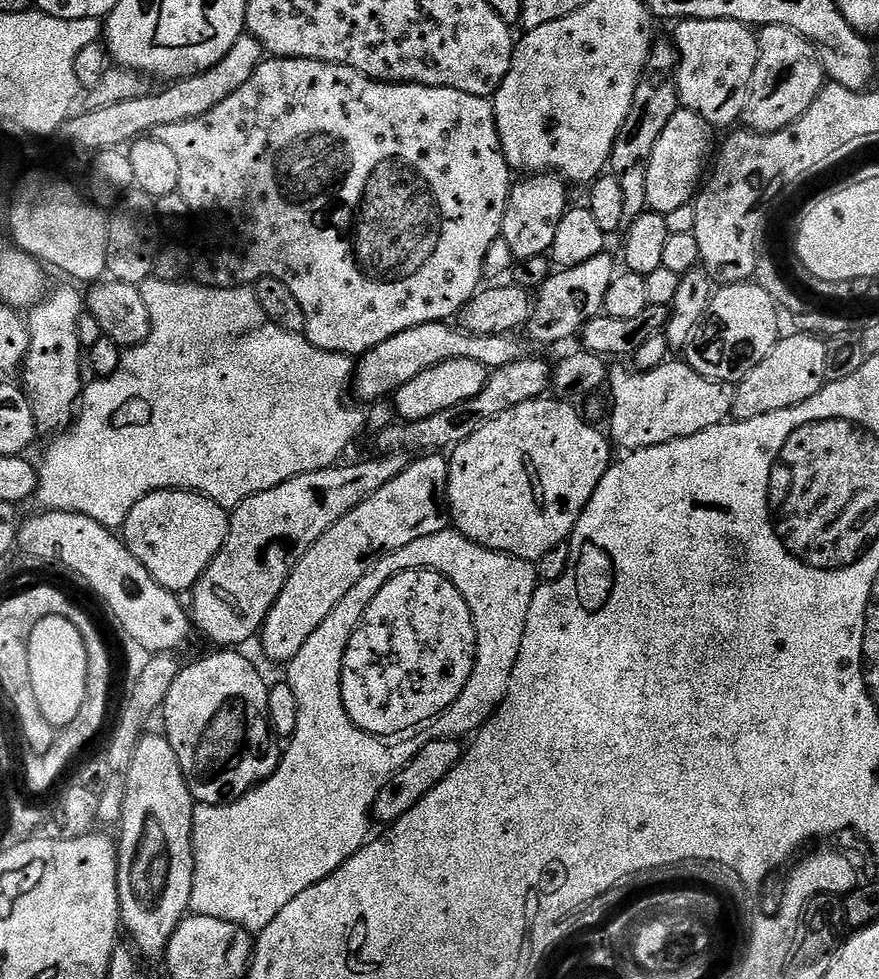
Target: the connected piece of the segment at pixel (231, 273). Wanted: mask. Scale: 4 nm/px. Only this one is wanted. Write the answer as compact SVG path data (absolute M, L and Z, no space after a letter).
M279 58L265 59L264 63L254 70L254 78L242 86L222 106L214 106L210 114L202 114L202 118L194 118L190 122L176 122L174 126L162 126L154 134L155 139L160 140L164 145L170 146L171 152L178 161L178 174L180 175L180 196L190 202L190 210L200 224L204 227L204 237L200 240L200 256L198 252L198 272L201 272L203 283L213 288L242 288L255 285L256 281L264 280L268 276L278 282L286 282L290 294L298 298L302 306L302 314L306 314L306 326L304 332L308 340L316 348L321 348L327 352L337 352L343 356L359 358L365 352L374 350L386 338L394 338L394 334L402 334L402 330L414 330L414 326L423 324L439 324L451 321L452 315L463 313L468 301L476 295L484 280L484 263L486 262L486 252L495 240L501 239L504 230L504 215L508 205L508 196L512 192L514 183L514 173L508 167L504 157L504 147L498 134L496 125L496 109L491 99L474 94L466 94L462 90L453 88L431 88L425 84L386 84L383 80L371 80L368 76L363 76L358 70L347 68L345 64L331 64L330 62L318 62L317 60L282 60Z

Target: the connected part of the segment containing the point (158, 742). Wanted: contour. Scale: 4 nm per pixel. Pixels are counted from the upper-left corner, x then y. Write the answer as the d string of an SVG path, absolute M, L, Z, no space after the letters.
M145 734L140 737L138 746L134 750L134 758L130 762L130 770L126 778L126 790L124 791L124 805L122 806L122 818L118 825L120 831L120 840L118 836L118 851L116 861L118 862L118 898L120 899L120 923L125 933L132 935L131 943L134 945L135 951L139 953L145 961L156 960L163 961L164 952L168 949L170 938L184 917L189 915L192 906L192 883L194 882L194 854L192 853L192 819L194 818L194 801L186 778L182 774L182 766L178 766L178 754L174 754L174 750L170 746L170 742L163 735L151 736Z

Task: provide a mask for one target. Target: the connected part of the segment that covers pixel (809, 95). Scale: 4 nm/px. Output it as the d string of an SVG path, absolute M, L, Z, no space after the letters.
M763 25L758 32L760 56L753 68L753 78L749 84L748 101L745 104L743 123L754 132L777 132L790 126L818 98L823 90L826 77L824 67L809 40L802 38L786 26Z

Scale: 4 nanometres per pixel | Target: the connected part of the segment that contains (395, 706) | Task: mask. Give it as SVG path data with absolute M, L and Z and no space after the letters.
M422 571L398 574L394 578L390 578L390 582L386 582L386 586L382 586L382 590L378 590L378 594L375 596L374 602L370 602L370 610L366 610L354 638L350 638L350 646L346 650L341 674L341 694L348 711L348 717L357 728L372 728L372 732L397 732L400 728L408 728L408 724L413 724L415 728L419 729L424 726L424 723L427 725L443 716L448 711L448 707L459 698L470 678L475 661L476 631L474 630L474 622L462 594L458 594L456 587L445 576L437 572Z

